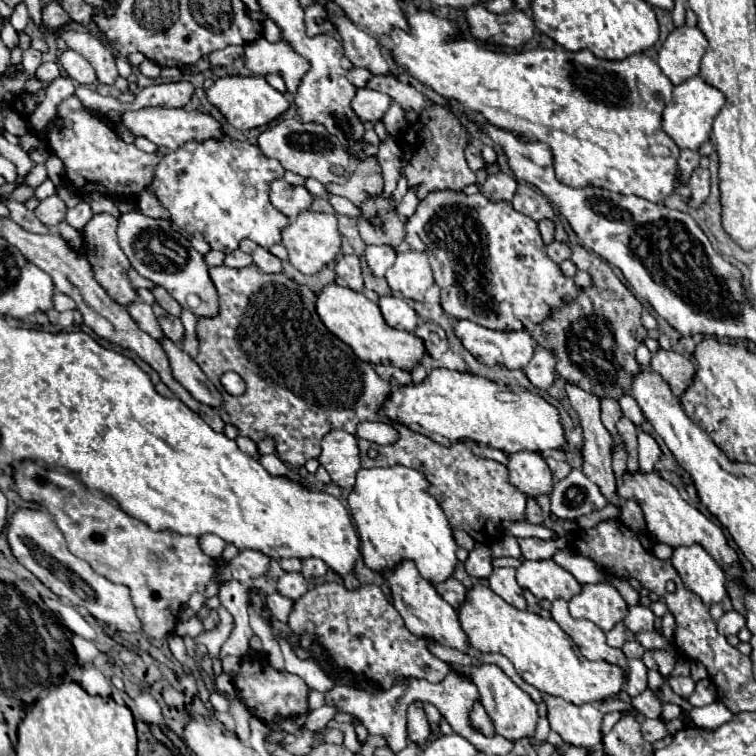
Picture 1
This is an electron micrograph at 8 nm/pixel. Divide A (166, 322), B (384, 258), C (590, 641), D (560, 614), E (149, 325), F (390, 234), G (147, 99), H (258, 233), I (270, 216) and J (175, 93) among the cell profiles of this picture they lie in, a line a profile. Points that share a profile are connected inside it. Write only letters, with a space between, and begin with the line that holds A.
A
B
C D
E
F
G J
H I

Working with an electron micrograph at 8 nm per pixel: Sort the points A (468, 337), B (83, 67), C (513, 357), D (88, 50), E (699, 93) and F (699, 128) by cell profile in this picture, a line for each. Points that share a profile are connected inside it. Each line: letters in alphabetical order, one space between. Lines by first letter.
A C
B
D
E F

